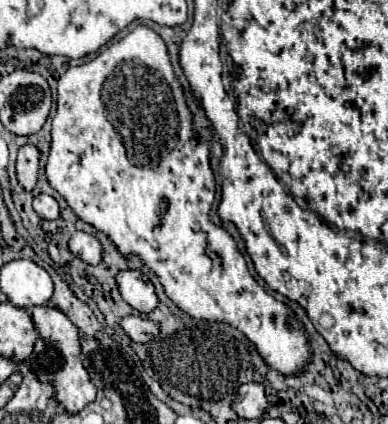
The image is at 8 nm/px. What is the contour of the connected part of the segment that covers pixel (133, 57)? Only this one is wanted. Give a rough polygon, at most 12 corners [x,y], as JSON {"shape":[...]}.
{"shape":[[147,26],[59,78],[49,184],[197,320],[311,354],[209,222]]}

